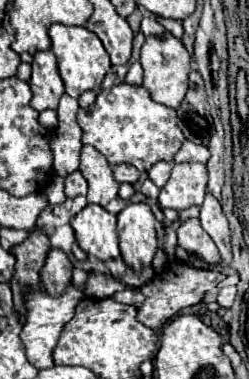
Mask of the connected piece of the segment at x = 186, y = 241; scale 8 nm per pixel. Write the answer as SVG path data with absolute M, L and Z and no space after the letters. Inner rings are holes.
M186 219L178 227L178 245L188 253L204 259L206 263L220 263L220 253L210 239L210 235L202 229L198 219Z

